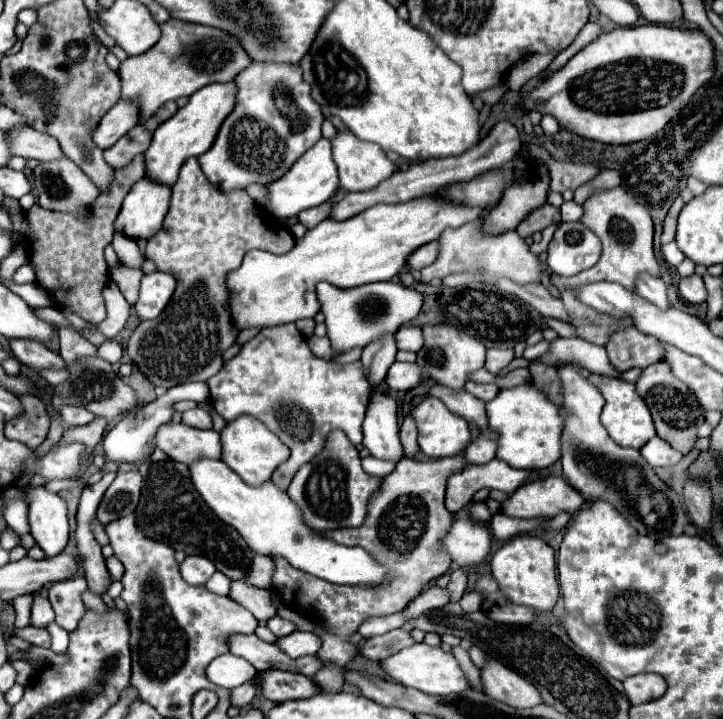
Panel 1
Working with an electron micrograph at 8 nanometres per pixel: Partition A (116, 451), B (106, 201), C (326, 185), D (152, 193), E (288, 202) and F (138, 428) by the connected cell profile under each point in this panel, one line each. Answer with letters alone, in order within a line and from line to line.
A F
B
C E
D

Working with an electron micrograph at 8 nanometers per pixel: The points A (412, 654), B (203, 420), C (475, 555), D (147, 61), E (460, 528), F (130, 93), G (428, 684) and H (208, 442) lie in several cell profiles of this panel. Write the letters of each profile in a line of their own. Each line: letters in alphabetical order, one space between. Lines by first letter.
A G
B
C E
D F
H

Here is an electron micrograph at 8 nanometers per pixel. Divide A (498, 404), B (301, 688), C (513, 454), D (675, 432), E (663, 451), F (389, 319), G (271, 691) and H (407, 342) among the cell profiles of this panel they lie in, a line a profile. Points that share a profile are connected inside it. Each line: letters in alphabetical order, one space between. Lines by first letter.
A C
B G
D
E
F
H

